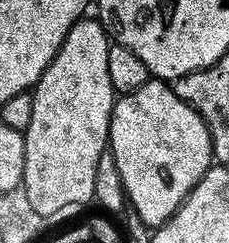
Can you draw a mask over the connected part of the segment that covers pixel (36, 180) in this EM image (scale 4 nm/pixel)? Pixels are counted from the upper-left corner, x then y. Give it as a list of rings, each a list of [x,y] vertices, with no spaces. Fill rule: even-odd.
[[[95,17],[77,20],[69,29],[61,49],[41,73],[33,88],[33,121],[24,134],[25,173],[22,190],[29,197],[33,209],[44,217],[51,217],[66,207],[91,203],[95,197],[93,181],[97,177],[99,158],[108,150],[111,112],[117,96],[109,81],[109,36],[103,24]]]

